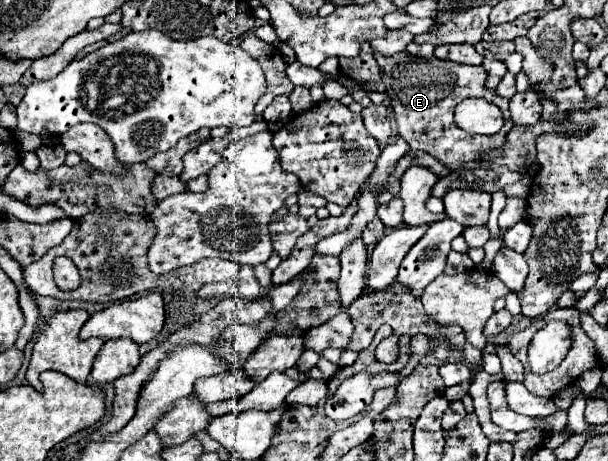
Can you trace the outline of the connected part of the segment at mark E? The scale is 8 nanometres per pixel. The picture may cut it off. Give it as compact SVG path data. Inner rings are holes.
M380 52L374 54L376 62L382 72L382 80L386 84L386 96L390 98L396 126L400 138L404 138L412 150L424 150L432 154L442 166L448 170L456 170L466 162L482 160L484 152L490 148L502 150L506 132L512 128L508 98L496 94L496 90L486 88L486 78L482 66L464 66L456 62L444 62L438 58L412 58L408 52L400 52L394 56L382 56ZM466 98L484 98L496 104L502 110L504 126L498 134L480 136L480 134L466 134L454 122L454 108Z

